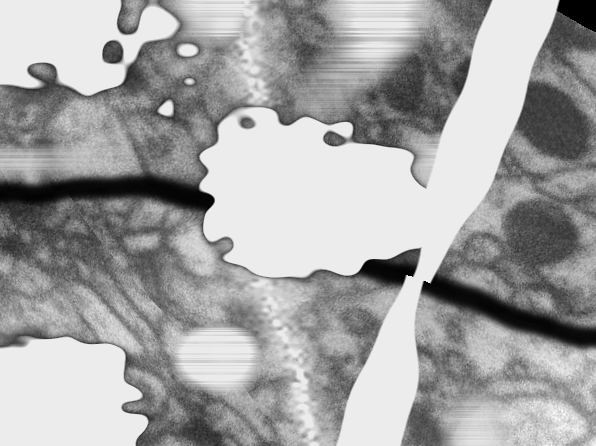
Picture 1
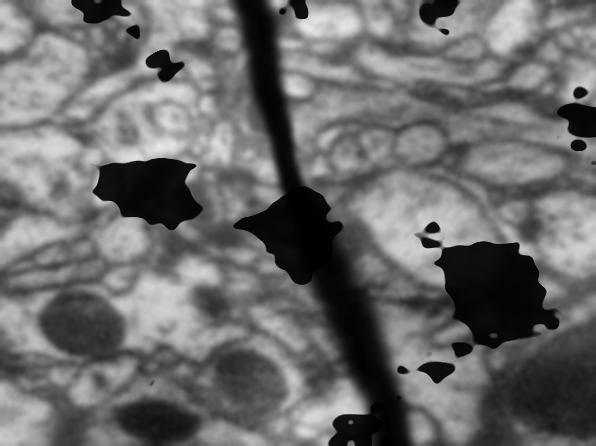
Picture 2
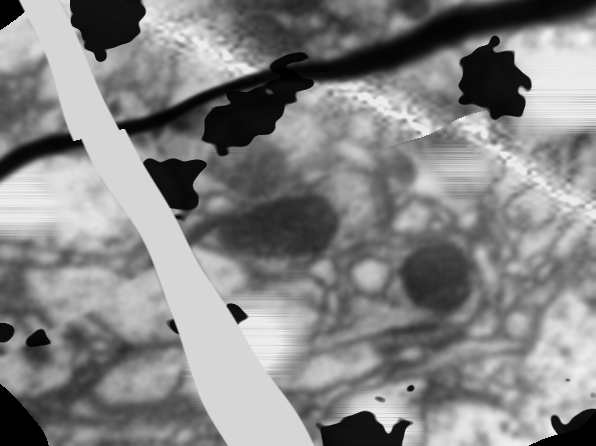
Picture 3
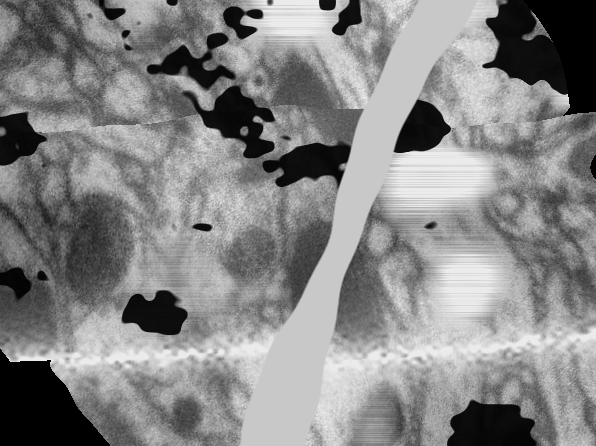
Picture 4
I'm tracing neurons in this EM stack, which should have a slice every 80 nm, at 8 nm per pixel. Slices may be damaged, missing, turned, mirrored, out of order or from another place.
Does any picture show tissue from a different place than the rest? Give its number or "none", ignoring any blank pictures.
none

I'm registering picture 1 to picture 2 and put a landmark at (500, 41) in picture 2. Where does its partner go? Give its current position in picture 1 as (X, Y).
(1, 277)

